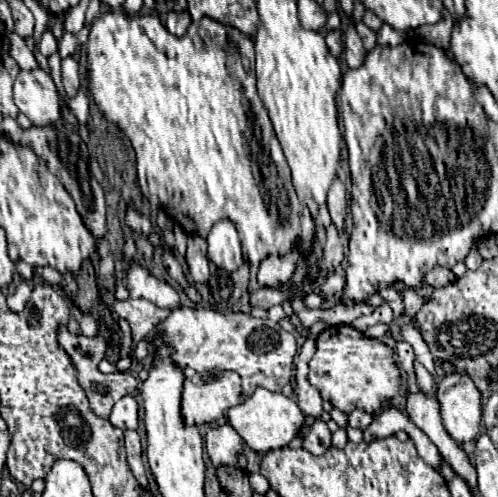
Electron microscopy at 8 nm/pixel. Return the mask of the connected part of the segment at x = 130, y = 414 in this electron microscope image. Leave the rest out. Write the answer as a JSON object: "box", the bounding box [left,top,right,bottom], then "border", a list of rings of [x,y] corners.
{"box":[110,396,138,430],"border":[[[132,396],[120,398],[110,414],[110,424],[120,430],[136,430],[138,428],[138,404]]]}

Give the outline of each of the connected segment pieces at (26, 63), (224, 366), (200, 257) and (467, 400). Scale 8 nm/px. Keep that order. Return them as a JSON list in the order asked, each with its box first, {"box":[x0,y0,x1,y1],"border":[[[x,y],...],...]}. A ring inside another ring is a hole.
[{"box":[8,32,38,70],"border":[[[16,32],[8,33],[8,42],[10,43],[10,56],[18,62],[20,70],[34,70],[38,68],[34,50],[28,46],[28,42],[24,38],[20,38]]]},{"box":[156,308,296,396],"border":[[[178,308],[156,332],[164,332],[166,340],[174,344],[174,362],[194,368],[196,372],[234,370],[242,376],[242,392],[250,396],[258,386],[272,392],[282,392],[292,376],[292,360],[296,356],[296,340],[290,332],[280,328],[278,322],[268,318],[254,318],[250,314],[232,312],[222,314],[210,308]]]},{"box":[186,236,210,284],"border":[[[192,236],[188,240],[186,262],[190,266],[190,274],[196,284],[206,284],[210,278],[208,258],[206,258],[206,240],[202,236]]]},{"box":[436,374,482,442],"border":[[[446,374],[438,382],[436,398],[442,406],[446,432],[458,442],[472,442],[482,428],[482,394],[470,376]]]}]

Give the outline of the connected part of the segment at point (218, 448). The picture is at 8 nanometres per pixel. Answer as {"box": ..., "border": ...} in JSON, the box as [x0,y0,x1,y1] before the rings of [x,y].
{"box":[206,418,244,470],"border":[[[220,418],[220,424],[212,424],[206,434],[206,452],[214,470],[220,466],[240,468],[238,458],[244,456],[244,440],[224,418]]]}

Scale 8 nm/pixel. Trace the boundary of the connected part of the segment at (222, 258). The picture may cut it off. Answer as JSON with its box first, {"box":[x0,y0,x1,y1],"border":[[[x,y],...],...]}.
{"box":[208,220,242,270],"border":[[[220,220],[208,234],[208,258],[222,270],[236,270],[242,264],[240,240],[230,220]]]}

